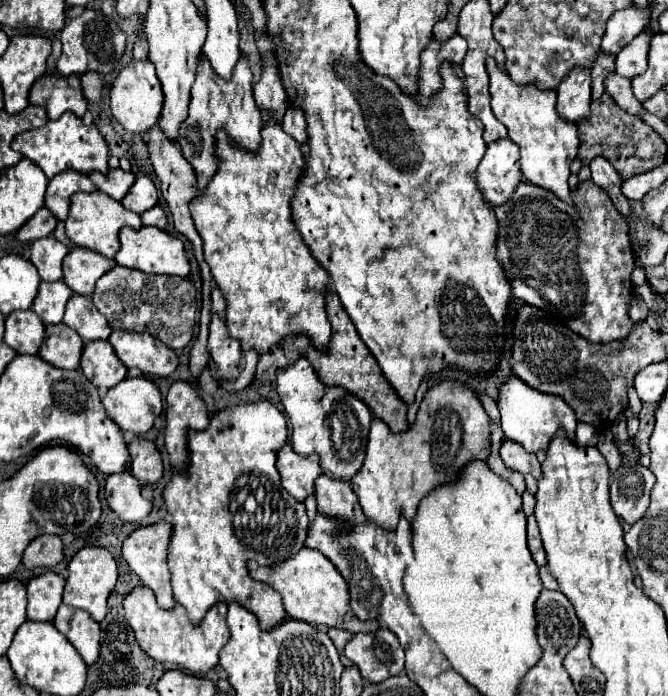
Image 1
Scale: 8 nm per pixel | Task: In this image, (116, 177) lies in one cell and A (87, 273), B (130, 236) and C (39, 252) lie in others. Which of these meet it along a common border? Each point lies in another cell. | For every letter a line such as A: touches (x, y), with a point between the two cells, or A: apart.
A: apart
B: apart
C: apart

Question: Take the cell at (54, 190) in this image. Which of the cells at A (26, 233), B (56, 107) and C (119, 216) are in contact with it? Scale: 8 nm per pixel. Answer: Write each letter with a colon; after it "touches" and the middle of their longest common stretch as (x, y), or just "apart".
A: touches (51, 213)
B: apart
C: touches (71, 196)

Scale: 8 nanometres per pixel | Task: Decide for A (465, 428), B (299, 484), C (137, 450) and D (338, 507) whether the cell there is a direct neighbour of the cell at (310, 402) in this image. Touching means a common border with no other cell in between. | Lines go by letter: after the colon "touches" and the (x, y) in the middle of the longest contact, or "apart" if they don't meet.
A: touches (365, 448)
B: touches (307, 454)
C: apart
D: touches (335, 477)

